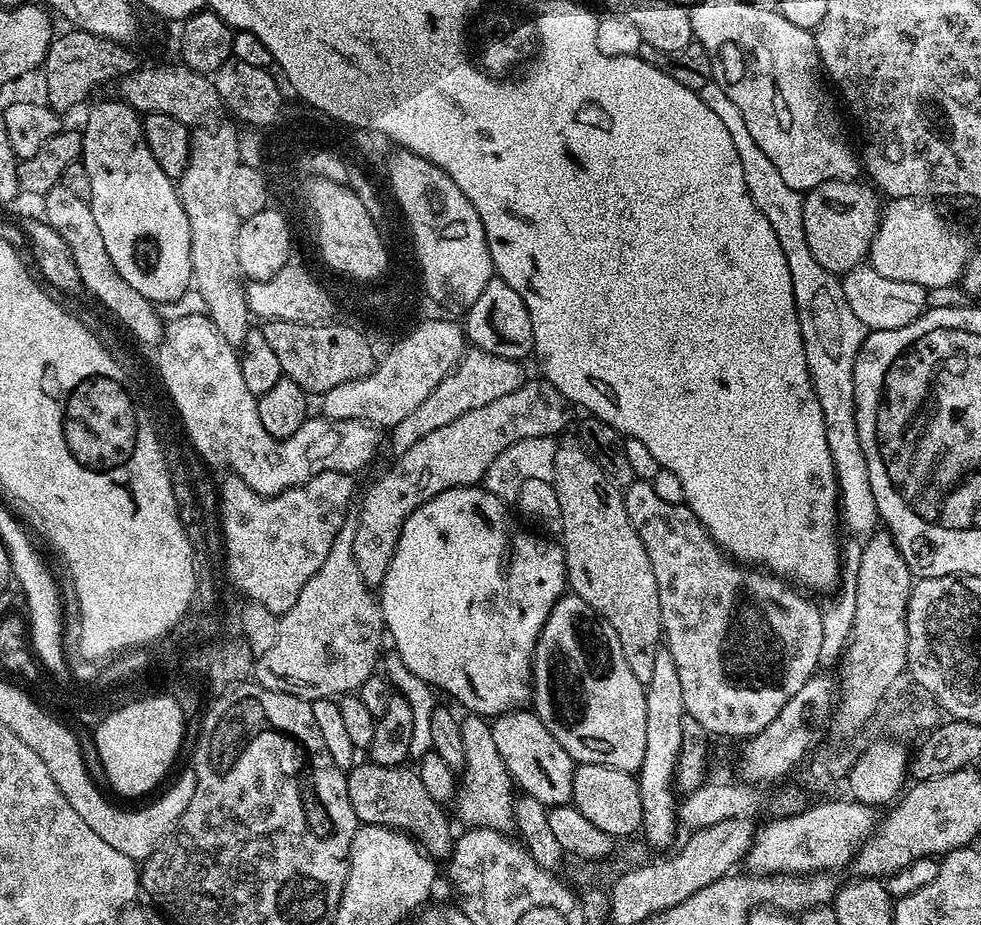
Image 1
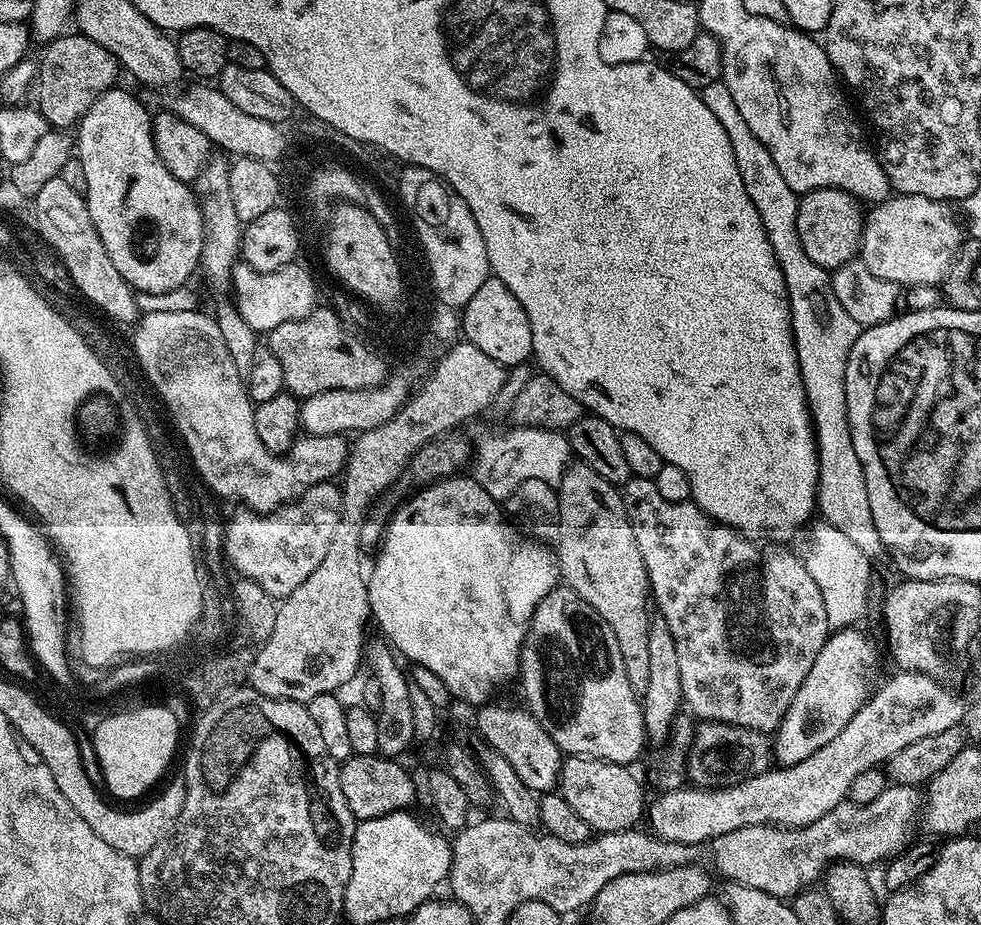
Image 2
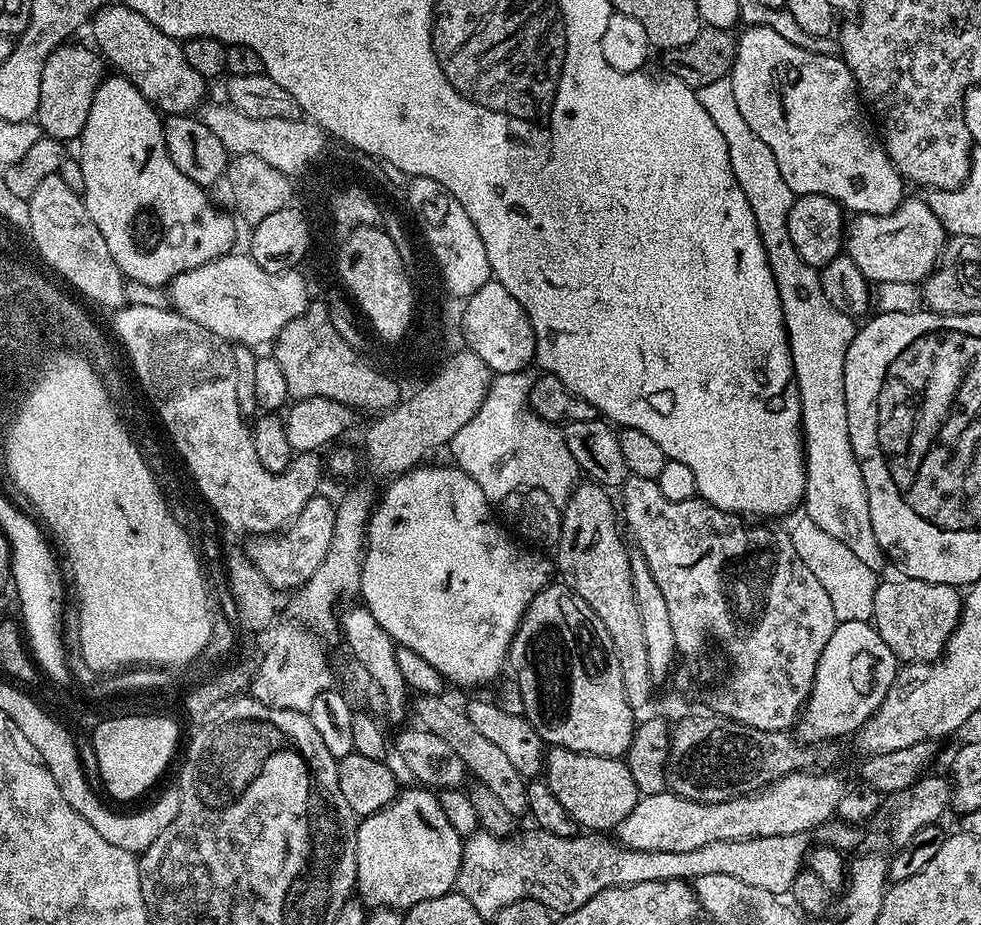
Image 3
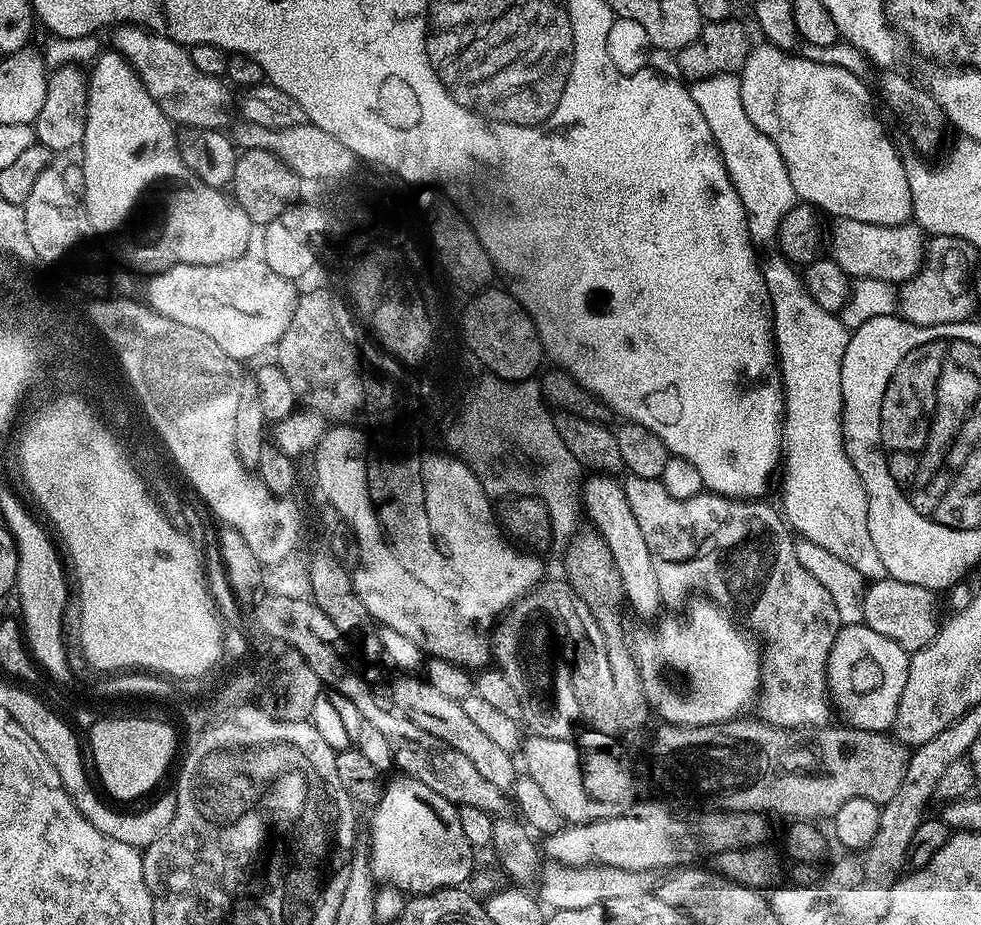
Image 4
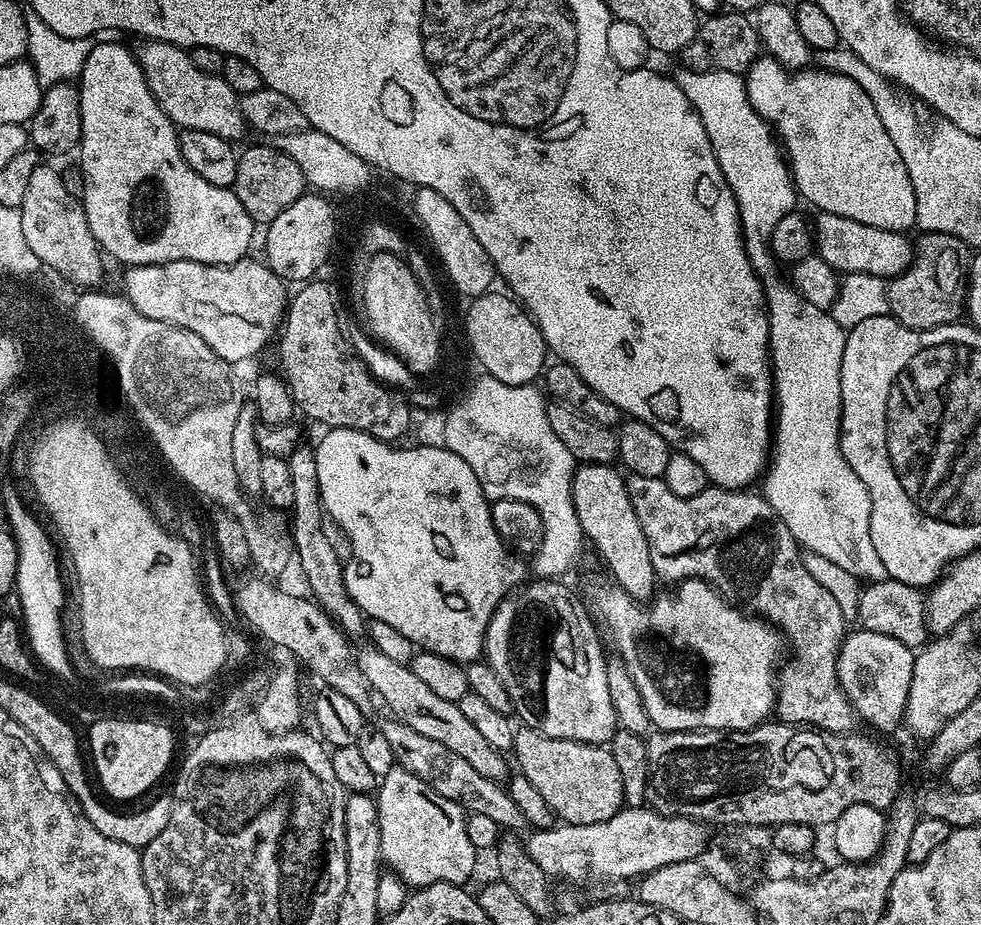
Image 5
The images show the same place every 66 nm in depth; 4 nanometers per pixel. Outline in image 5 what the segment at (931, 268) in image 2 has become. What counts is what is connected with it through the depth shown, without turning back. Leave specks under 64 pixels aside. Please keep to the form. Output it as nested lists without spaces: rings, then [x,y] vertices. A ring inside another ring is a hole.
[[[820,212],[814,220],[814,248],[818,255],[837,274],[868,274],[891,278],[901,276],[912,264],[914,244],[903,232],[878,230],[878,226],[866,226],[866,222],[854,222],[854,218],[842,218],[838,214]]]

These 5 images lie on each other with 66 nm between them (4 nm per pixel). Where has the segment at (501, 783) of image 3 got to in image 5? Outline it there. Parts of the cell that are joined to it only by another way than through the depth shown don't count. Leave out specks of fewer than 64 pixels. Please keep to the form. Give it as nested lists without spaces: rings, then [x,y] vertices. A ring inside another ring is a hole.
[[[375,646],[367,647],[355,653],[354,663],[358,670],[362,670],[369,689],[382,694],[388,712],[395,719],[410,726],[410,730],[418,730],[418,734],[426,734],[426,738],[434,738],[434,742],[442,742],[442,746],[447,746],[454,750],[454,754],[466,758],[466,762],[470,762],[470,766],[474,766],[474,770],[478,770],[482,778],[490,778],[497,782],[509,779],[510,771],[508,772],[508,764],[504,761],[505,753],[490,746],[490,742],[482,738],[481,731],[462,715],[459,703],[438,698],[438,694],[432,693],[408,664],[399,664],[394,662],[394,658],[386,658],[386,654],[382,654]]]

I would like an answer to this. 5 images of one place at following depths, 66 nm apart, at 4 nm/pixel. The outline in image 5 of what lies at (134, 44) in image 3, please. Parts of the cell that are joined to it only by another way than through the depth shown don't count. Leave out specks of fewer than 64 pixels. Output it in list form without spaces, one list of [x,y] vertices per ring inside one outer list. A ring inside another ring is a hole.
[[[144,40],[141,45],[134,55],[142,66],[150,90],[173,124],[181,129],[206,130],[206,134],[218,134],[223,140],[239,141],[239,136],[246,132],[240,96],[224,81],[223,75],[202,74],[185,49],[167,40]]]

